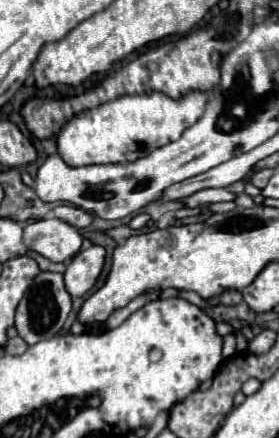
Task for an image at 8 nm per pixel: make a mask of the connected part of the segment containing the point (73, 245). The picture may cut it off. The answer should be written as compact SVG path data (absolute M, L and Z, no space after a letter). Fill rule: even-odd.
M46 218L24 228L24 244L52 262L70 262L82 248L82 236L78 228L58 218Z

